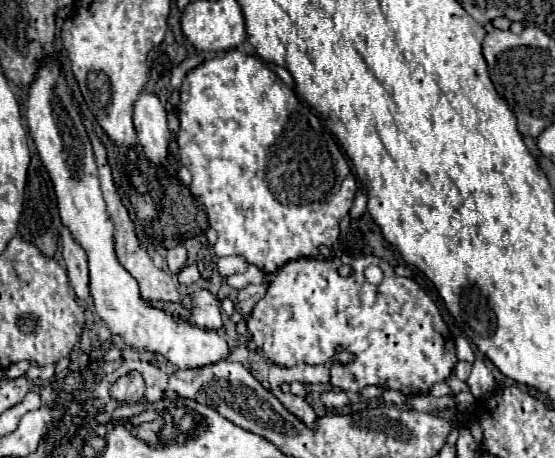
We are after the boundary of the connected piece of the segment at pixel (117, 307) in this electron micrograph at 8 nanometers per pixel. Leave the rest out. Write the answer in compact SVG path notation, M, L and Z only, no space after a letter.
M55 60L41 62L35 82L29 86L27 98L29 134L37 146L43 166L55 188L61 224L71 232L73 240L87 252L89 292L93 296L97 316L107 328L121 336L127 346L163 354L179 368L199 368L227 358L229 346L215 330L201 330L187 320L179 320L159 308L153 308L139 292L137 280L119 264L115 256L115 224L107 214L107 206L97 180L97 166L83 120L73 104L71 90Z

